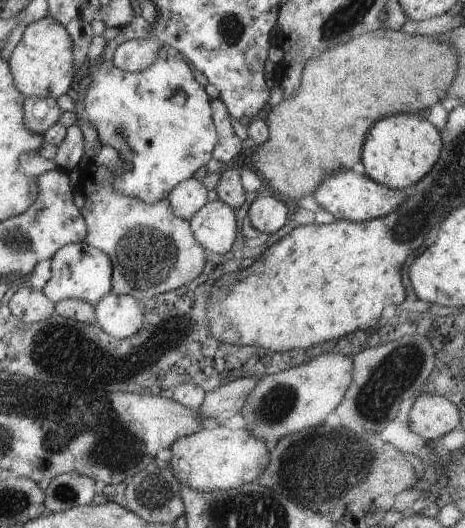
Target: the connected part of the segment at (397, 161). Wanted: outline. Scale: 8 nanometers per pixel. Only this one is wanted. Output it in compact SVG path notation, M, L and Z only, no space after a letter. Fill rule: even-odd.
M395 113L377 120L368 131L361 150L365 174L378 184L406 191L426 176L440 156L441 134L420 113Z

